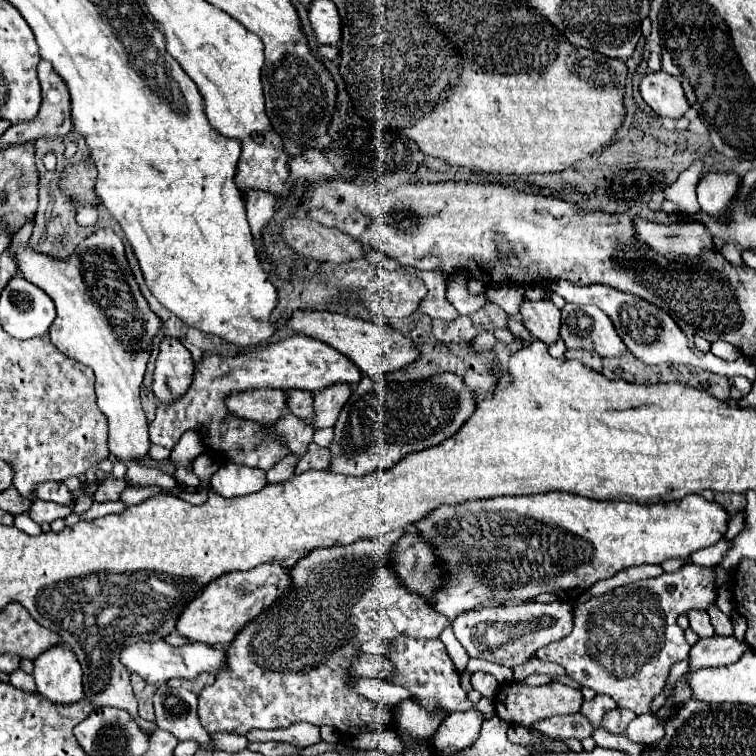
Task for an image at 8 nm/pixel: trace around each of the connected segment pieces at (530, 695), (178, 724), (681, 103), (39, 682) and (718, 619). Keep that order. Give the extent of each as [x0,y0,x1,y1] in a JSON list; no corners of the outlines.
[[494,682,582,728],[154,684,210,750],[640,70,688,118],[34,644,82,704],[708,604,734,636]]

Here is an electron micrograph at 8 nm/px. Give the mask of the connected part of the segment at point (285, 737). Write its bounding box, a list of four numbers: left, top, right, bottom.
[246,722,320,748]

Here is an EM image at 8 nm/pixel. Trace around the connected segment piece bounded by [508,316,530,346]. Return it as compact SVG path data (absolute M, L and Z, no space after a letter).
M508 316L508 330L510 330L516 338L520 338L524 346L526 346L526 344L530 344L530 332L524 328L524 324L522 324L522 322L514 320L512 316Z

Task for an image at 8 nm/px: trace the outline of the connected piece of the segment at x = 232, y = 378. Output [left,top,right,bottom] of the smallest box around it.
[148,334,362,470]

